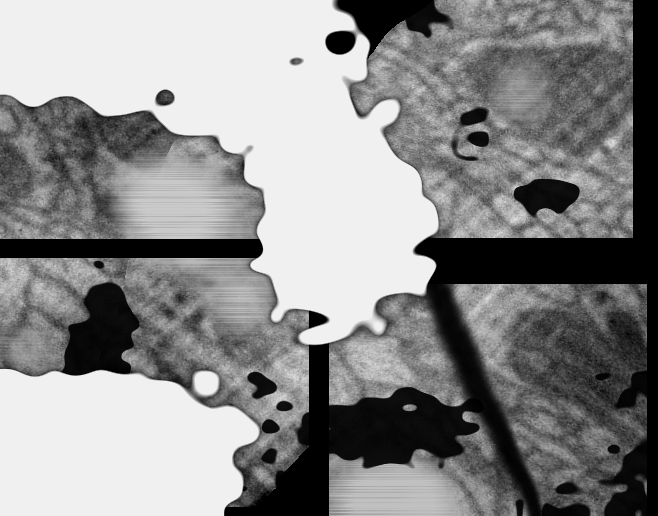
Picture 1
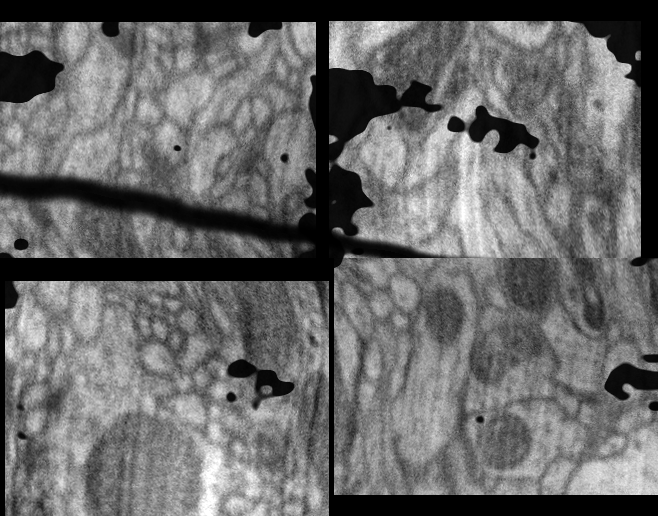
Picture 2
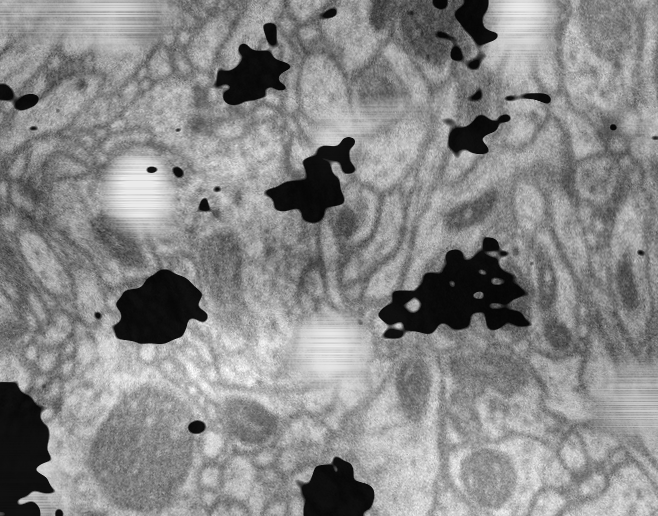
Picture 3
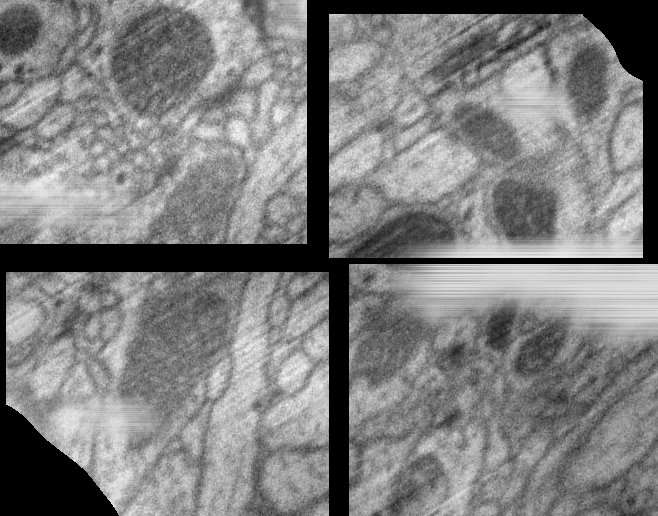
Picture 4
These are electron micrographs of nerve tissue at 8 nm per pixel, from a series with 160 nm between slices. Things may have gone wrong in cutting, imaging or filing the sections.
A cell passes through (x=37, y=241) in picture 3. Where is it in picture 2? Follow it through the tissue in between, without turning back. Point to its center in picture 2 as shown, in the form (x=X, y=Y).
(x=52, y=293)

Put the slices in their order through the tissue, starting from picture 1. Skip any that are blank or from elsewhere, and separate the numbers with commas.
1, 4, 2, 3

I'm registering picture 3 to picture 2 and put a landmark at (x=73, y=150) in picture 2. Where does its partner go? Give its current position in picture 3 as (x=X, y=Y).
(x=71, y=117)

